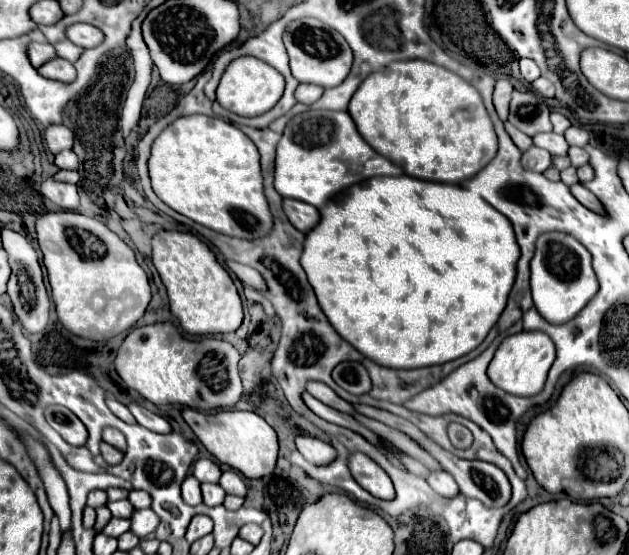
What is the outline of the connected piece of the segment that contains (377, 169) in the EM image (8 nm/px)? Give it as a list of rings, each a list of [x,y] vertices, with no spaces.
[[[307,111],[295,115],[277,145],[275,189],[289,199],[323,207],[341,189],[373,175],[401,175],[403,169],[383,155],[375,153],[355,129],[349,113],[343,111]]]

